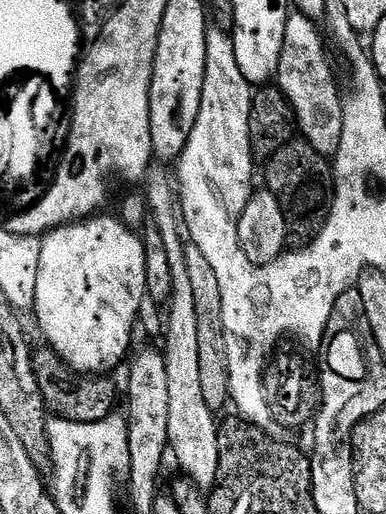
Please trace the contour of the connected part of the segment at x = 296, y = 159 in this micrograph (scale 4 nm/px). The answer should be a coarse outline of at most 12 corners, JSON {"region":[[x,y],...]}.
{"region":[[303,137],[267,160],[288,238],[322,233],[336,198],[334,167]]}

